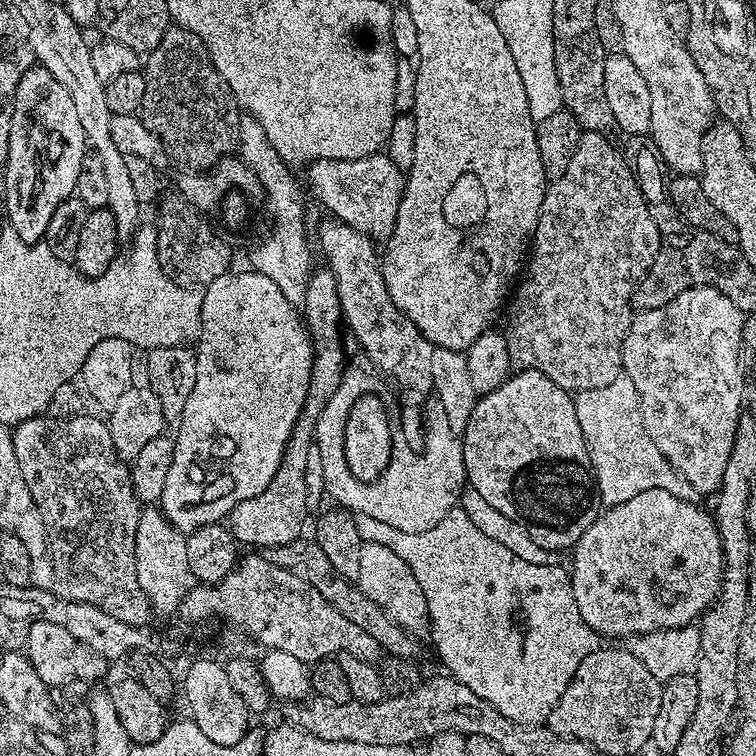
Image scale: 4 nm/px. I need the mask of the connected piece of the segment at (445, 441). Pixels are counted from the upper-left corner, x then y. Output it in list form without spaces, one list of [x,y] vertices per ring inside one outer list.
[[[349,367],[338,390],[334,390],[322,414],[318,414],[314,456],[318,464],[320,460],[320,480],[332,499],[331,503],[356,516],[366,514],[369,518],[378,518],[381,522],[386,522],[398,530],[407,530],[410,534],[430,530],[430,526],[438,526],[438,522],[442,522],[442,518],[446,518],[446,514],[450,514],[450,510],[459,505],[460,494],[466,487],[461,437],[454,430],[450,430],[450,422],[446,422],[446,414],[442,414],[440,407],[432,406],[432,409],[426,412],[422,454],[409,444],[397,443],[379,480],[365,482],[354,478],[354,474],[350,474],[350,466],[346,466],[346,418],[350,418],[354,402],[372,391],[371,378],[360,368]]]

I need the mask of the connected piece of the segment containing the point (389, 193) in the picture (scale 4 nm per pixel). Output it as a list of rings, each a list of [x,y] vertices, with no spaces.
[[[379,151],[357,160],[318,160],[307,172],[317,198],[336,215],[333,217],[339,223],[349,224],[374,242],[389,240],[402,202],[406,172],[387,154]]]

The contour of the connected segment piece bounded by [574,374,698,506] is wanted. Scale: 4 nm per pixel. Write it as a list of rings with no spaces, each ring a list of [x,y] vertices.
[[[621,374],[610,382],[610,386],[598,390],[575,393],[574,399],[578,426],[582,426],[582,438],[586,438],[601,505],[621,504],[626,498],[634,498],[634,494],[642,494],[642,490],[667,490],[674,498],[682,498],[682,502],[697,503],[698,493],[694,486],[673,470],[670,462],[662,458],[662,450],[654,446],[654,438],[646,434],[638,390],[634,390],[634,382],[630,382],[628,376]]]

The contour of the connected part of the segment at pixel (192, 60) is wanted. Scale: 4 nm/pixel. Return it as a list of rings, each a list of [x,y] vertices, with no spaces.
[[[179,26],[169,27],[168,33],[158,42],[153,52],[147,53],[142,64],[144,81],[146,82],[146,98],[142,98],[140,112],[144,124],[158,134],[164,144],[164,151],[169,157],[189,164],[192,170],[208,170],[237,151],[240,142],[240,122],[242,109],[230,86],[218,74],[208,56],[204,43],[191,36]]]

